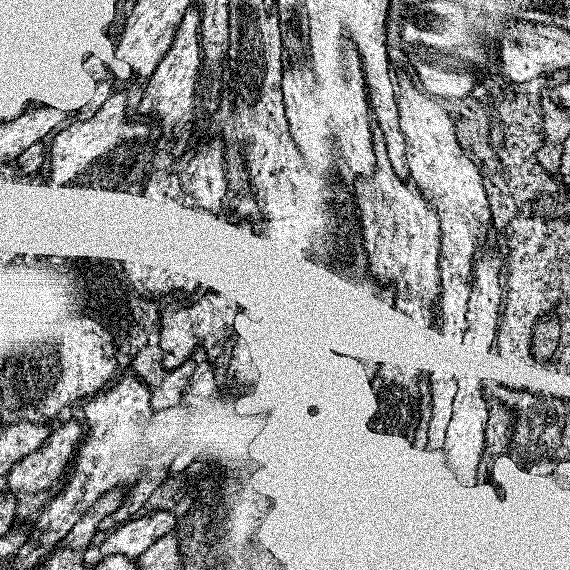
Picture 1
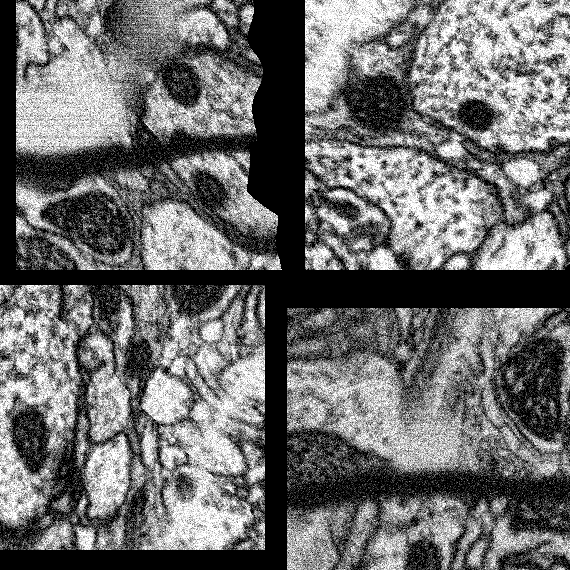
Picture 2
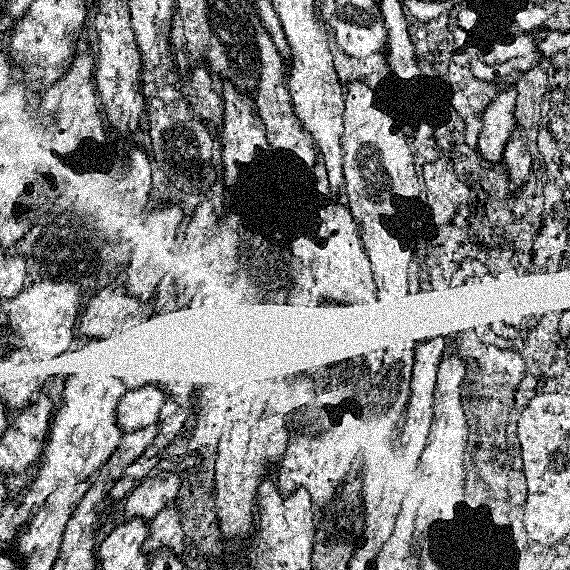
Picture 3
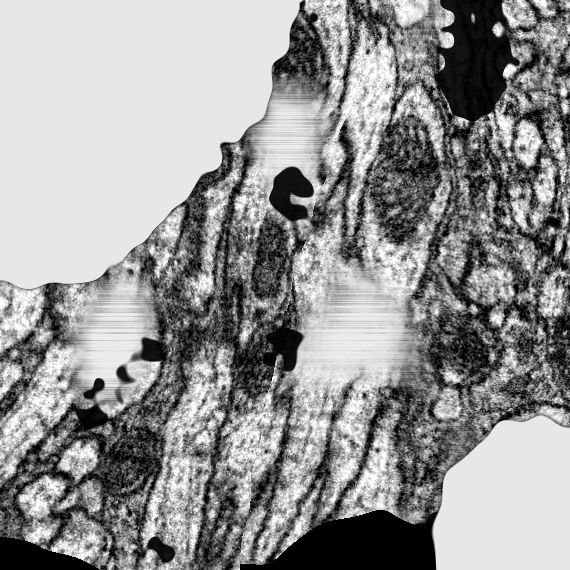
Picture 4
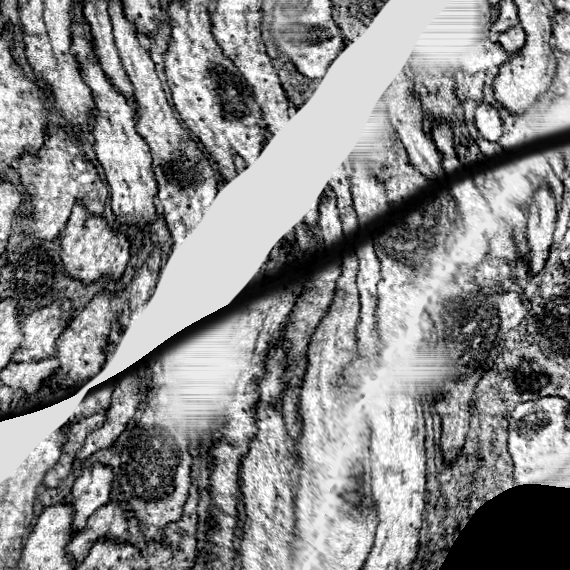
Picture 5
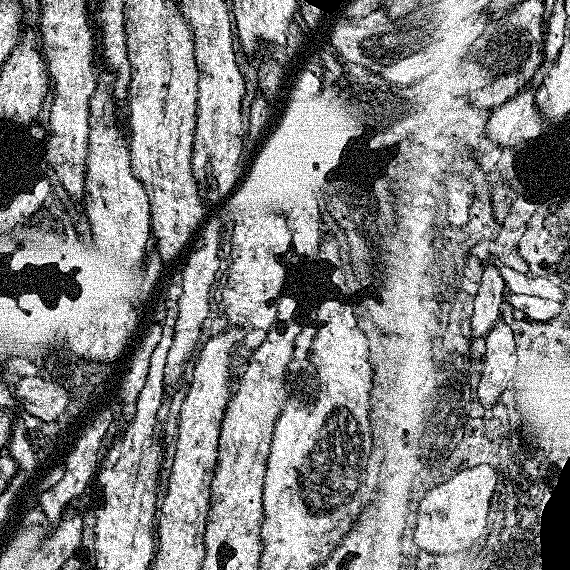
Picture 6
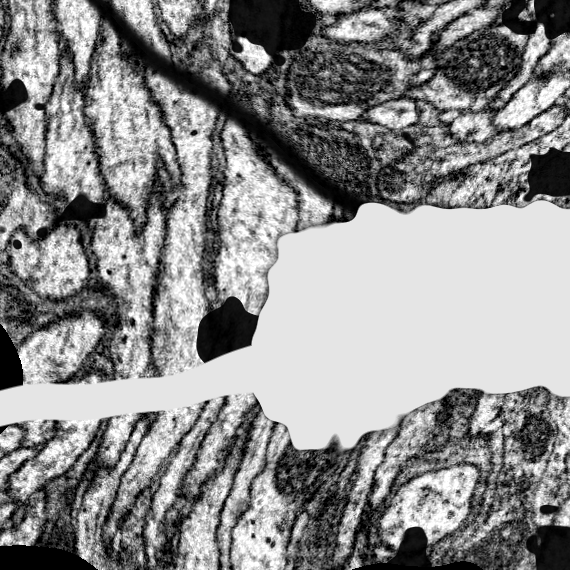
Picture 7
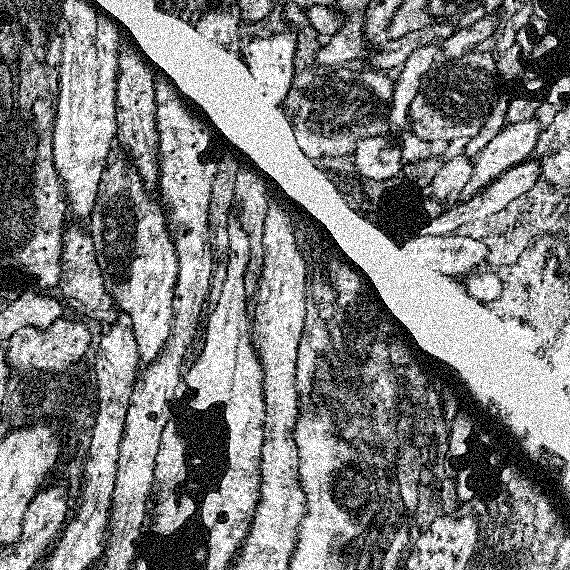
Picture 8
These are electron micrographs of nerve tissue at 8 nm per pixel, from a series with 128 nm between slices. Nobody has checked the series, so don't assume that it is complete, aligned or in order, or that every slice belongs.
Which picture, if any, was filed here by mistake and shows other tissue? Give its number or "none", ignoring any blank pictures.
2

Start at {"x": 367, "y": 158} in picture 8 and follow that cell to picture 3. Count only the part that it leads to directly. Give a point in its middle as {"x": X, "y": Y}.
{"x": 514, "y": 51}

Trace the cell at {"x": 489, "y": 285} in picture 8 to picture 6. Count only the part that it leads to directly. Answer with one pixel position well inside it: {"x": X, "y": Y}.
{"x": 541, "y": 310}

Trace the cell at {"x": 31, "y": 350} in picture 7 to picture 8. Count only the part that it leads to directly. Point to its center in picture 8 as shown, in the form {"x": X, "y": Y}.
{"x": 0, "y": 496}

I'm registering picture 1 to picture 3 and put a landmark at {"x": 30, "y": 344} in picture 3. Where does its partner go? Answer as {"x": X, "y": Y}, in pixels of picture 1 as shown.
{"x": 49, "y": 388}

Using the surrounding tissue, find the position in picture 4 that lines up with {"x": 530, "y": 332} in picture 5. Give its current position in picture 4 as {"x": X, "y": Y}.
{"x": 531, "y": 366}

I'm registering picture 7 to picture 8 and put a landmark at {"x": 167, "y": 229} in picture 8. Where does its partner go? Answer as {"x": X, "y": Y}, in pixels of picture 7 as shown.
{"x": 155, "y": 151}

